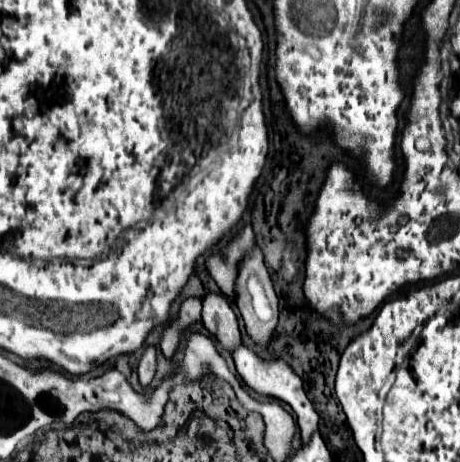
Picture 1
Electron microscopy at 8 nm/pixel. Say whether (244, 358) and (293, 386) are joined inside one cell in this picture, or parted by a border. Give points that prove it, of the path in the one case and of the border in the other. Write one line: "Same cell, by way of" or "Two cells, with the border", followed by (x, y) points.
Same cell, by way of (259, 370), (279, 384)

